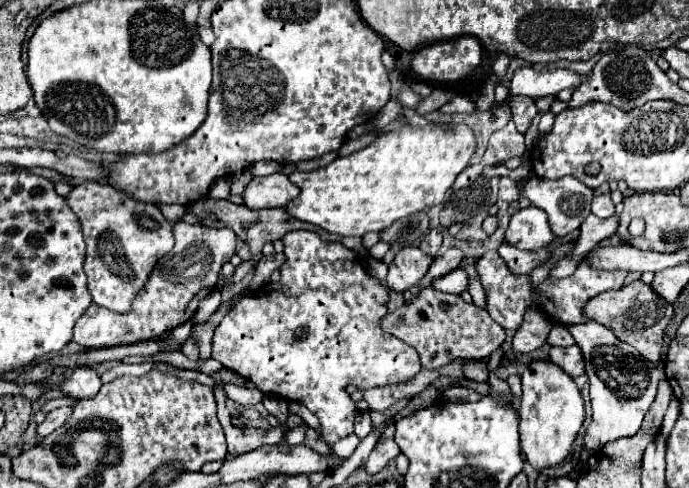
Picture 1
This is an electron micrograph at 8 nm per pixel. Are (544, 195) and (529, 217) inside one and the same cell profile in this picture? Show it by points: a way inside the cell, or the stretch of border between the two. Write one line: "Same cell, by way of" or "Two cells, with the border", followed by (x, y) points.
Two cells, with the border (532, 205), (547, 213), (548, 225), (551, 227), (554, 242)

